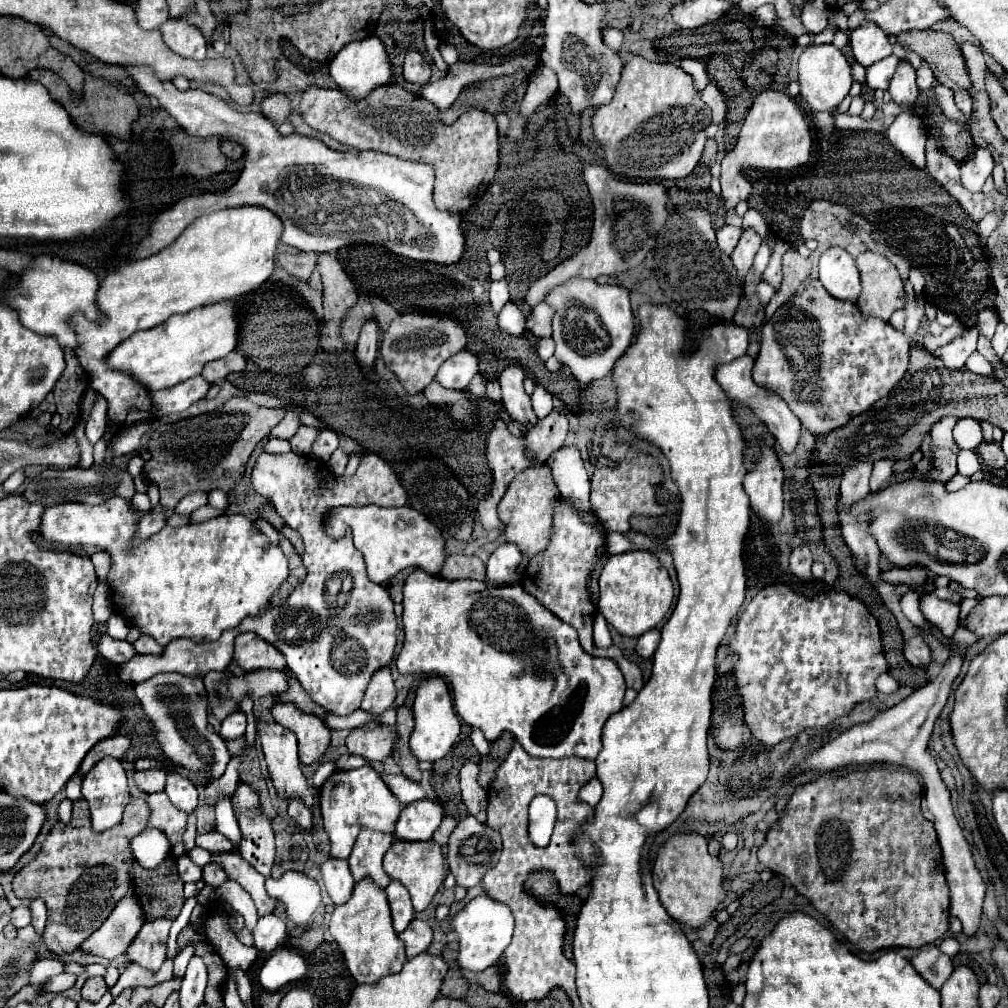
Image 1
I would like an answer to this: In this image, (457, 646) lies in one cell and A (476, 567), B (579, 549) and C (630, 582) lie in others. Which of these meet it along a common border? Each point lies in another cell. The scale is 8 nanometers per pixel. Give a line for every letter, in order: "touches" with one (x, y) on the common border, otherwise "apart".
A: touches (462, 579)
B: touches (575, 630)
C: apart

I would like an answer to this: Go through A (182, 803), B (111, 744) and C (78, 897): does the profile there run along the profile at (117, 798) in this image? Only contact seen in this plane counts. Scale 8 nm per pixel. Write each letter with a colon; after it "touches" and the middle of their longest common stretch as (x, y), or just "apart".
A: apart
B: touches (99, 760)
C: touches (107, 829)

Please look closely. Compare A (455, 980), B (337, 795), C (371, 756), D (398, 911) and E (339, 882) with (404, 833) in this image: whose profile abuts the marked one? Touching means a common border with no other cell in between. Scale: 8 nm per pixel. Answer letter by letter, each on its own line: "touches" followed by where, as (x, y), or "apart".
A: apart
B: touches (397, 819)
C: apart
D: apart
E: apart

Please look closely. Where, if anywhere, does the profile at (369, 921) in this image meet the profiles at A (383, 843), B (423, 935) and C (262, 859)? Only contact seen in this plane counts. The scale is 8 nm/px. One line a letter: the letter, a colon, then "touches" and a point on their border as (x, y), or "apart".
A: touches (371, 881)
B: touches (403, 945)
C: apart

